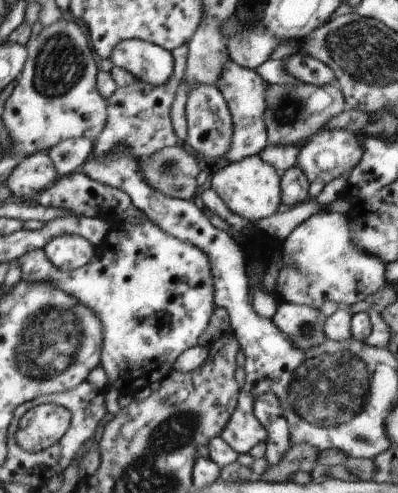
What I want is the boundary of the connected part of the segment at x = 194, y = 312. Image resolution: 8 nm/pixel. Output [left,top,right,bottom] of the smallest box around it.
[18,220,216,396]

